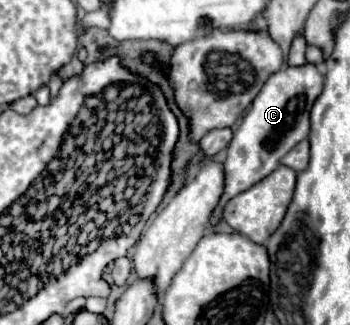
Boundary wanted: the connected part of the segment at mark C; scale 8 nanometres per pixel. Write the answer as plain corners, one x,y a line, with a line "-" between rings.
315,65
303,67
283,67
279,73
273,73
263,85
257,99
251,103
249,113
245,115
241,127
235,131
225,159
225,193
221,197
221,205
215,209
215,217
211,223
219,221
219,209
227,203
227,199
237,193
249,189
263,177
267,177
281,161
281,157
291,151
301,139
307,139
309,133
309,111
315,99
323,89
323,75

